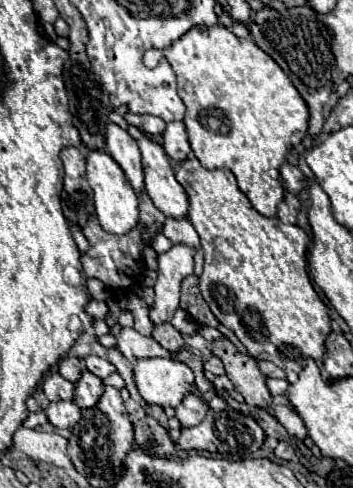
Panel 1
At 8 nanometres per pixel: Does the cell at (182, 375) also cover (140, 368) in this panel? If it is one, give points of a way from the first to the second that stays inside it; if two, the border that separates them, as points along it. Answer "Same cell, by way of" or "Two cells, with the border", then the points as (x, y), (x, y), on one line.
Same cell, by way of (175, 379)

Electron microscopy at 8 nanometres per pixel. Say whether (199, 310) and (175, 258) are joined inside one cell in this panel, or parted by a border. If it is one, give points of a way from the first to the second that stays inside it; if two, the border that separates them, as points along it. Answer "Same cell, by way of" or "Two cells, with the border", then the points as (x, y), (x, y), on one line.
Two cells, with the border (179, 307), (182, 280), (186, 276), (189, 276), (190, 274), (194, 273)

